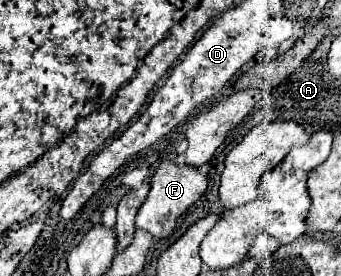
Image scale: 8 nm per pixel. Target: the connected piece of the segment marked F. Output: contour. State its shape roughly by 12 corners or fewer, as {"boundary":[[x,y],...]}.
{"boundary":[[163,161],[137,229],[167,239],[207,189],[201,169]]}

